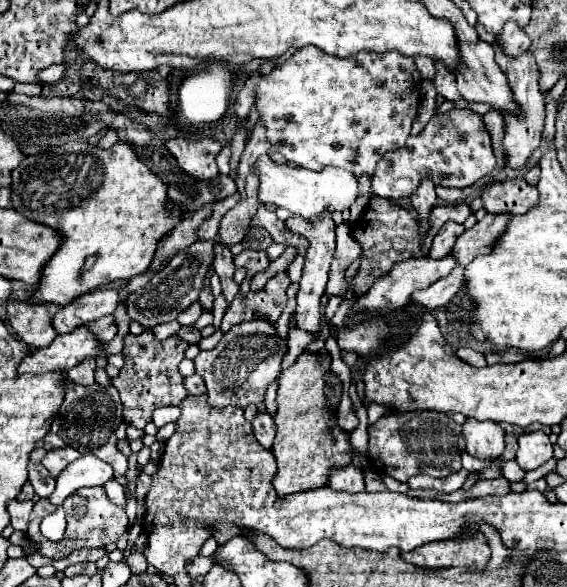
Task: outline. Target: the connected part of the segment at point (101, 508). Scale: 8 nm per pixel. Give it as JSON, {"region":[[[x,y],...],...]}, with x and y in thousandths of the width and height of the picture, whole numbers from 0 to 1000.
{"region":[[[152,831],[123,842],[113,855],[109,855],[109,865],[116,869],[116,889],[120,889],[120,899],[116,899],[116,910],[106,923],[88,923],[85,917],[78,917],[71,910],[71,886],[95,872],[95,859],[88,859],[85,848],[71,848],[60,865],[56,865],[56,876],[53,876],[53,899],[49,899],[49,913],[71,927],[71,944],[85,947],[85,951],[116,951],[123,947],[127,937],[141,937],[141,934],[183,934],[198,923],[208,923],[222,906],[226,906],[226,879],[222,879],[222,869],[215,862],[205,862],[198,859],[187,845],[152,845]]]}

